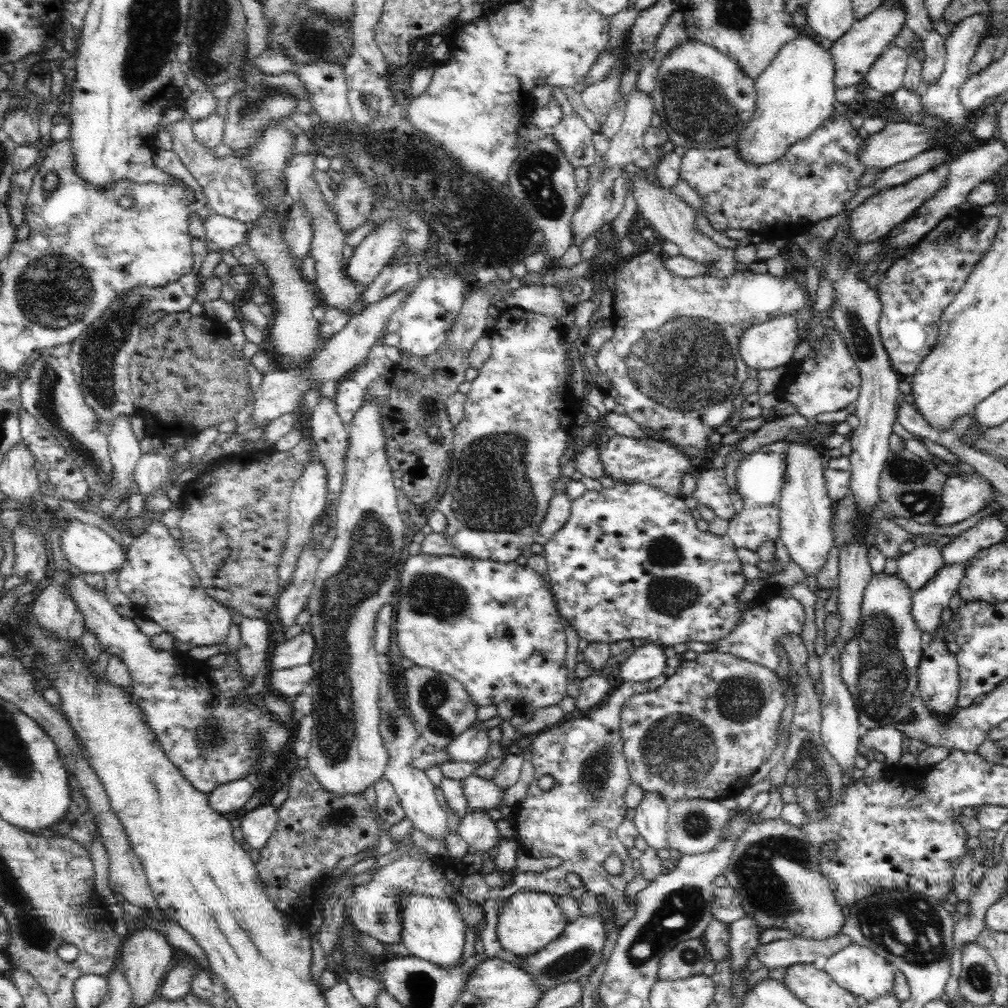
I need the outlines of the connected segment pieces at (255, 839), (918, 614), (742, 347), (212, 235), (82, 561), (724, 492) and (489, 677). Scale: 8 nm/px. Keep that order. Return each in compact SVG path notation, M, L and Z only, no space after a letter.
M259 806L251 812L247 812L240 818L240 829L242 829L243 841L248 842L254 855L264 848L269 838L274 833L278 823L277 808L274 806Z
M970 561L944 565L920 590L912 594L912 615L922 633L936 631L941 612L948 607Z
M799 313L784 314L748 328L740 338L739 350L746 368L776 368L792 360L801 332L796 321Z
M211 212L202 223L207 240L217 244L221 250L230 250L230 248L246 242L248 223L238 222L215 212Z
M67 518L60 535L65 557L83 574L112 574L126 564L127 549L94 525Z
M697 467L696 489L692 493L698 504L712 508L714 514L722 519L730 520L735 517L735 508L730 498L730 486L726 483L725 469Z
M418 554L403 561L402 570L398 574L398 609L396 609L396 644L401 655L409 658L414 665L434 669L436 672L446 673L460 681L470 695L470 701L479 706L498 706L504 700L514 698L520 705L528 705L531 710L537 711L547 706L557 705L560 700L567 698L567 671L566 671L566 635L564 625L555 607L554 597L548 589L549 585L534 569L516 562L499 563L495 560L478 560L472 557L430 556Z

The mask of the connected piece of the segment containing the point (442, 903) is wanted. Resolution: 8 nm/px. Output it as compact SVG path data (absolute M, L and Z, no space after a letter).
M409 895L400 899L400 919L402 919L402 942L416 956L439 966L456 968L464 958L464 936L466 926L460 911L451 899L440 899L420 895Z

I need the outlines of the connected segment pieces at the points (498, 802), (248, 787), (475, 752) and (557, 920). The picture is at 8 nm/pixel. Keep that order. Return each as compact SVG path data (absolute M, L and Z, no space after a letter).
M477 775L468 776L463 782L467 806L478 811L504 808L505 790L501 790L493 780L484 780Z
M242 778L214 788L208 795L208 803L216 813L224 815L243 808L255 792L254 782Z
M470 725L447 746L445 752L449 753L450 762L478 763L488 755L490 744L487 728Z
M525 891L506 899L496 926L496 935L502 948L518 956L530 956L540 952L552 940L556 940L569 922L555 899L556 897L552 895Z

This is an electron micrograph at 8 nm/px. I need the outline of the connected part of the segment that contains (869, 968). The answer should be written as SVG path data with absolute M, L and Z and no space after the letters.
M850 943L828 958L824 970L840 987L852 992L862 1002L873 1001L876 997L892 991L895 984L895 973L892 967L888 960L874 954L868 947Z

